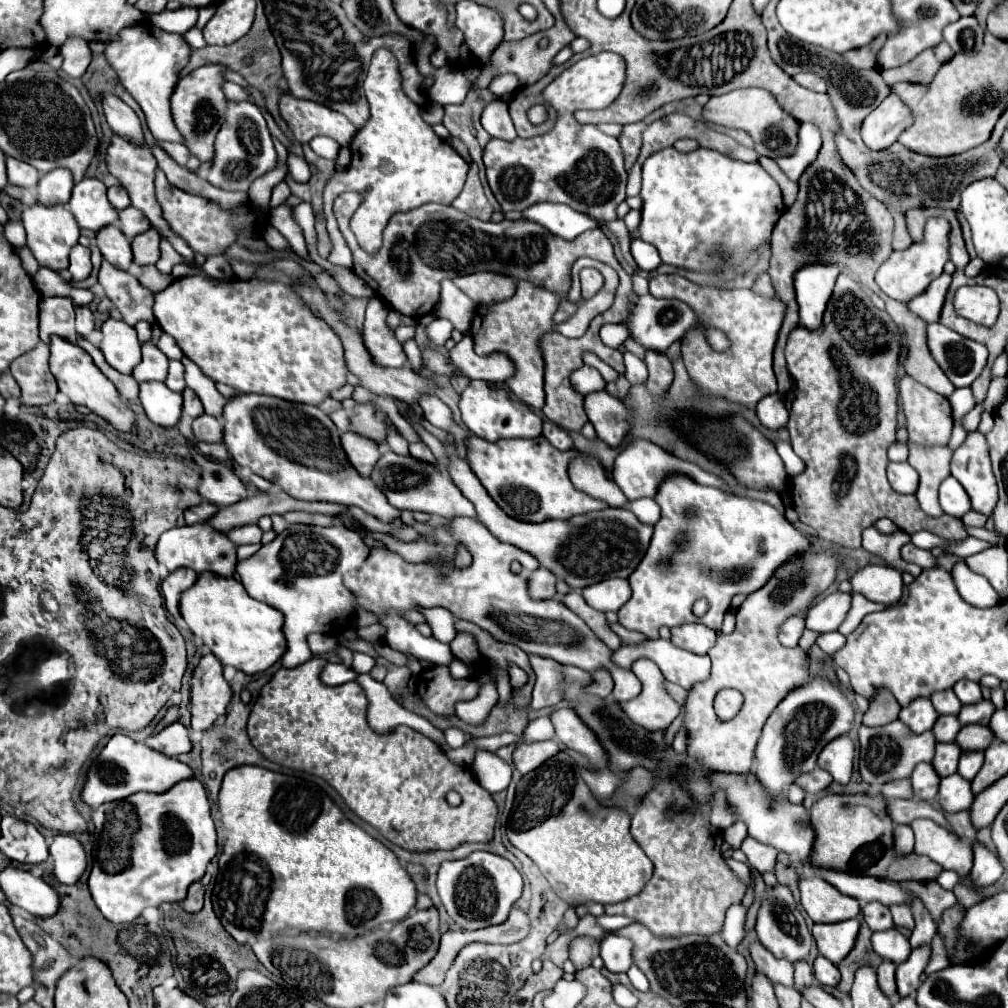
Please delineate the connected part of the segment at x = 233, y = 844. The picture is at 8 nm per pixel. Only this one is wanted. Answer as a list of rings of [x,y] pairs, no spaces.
[[[239,765],[231,771],[227,771],[227,775],[223,777],[221,783],[221,791],[219,791],[219,813],[221,813],[221,821],[223,827],[227,829],[227,841],[223,845],[223,853],[219,857],[219,875],[213,887],[213,909],[215,915],[219,917],[219,921],[223,923],[225,931],[239,943],[255,943],[259,937],[267,933],[279,933],[285,929],[297,929],[297,931],[327,931],[327,933],[337,933],[337,935],[345,935],[345,937],[357,937],[363,935],[365,931],[371,931],[375,927],[379,927],[381,923],[387,921],[401,921],[407,917],[407,913],[415,907],[415,883],[411,881],[407,869],[399,863],[399,859],[395,857],[395,853],[391,849],[387,849],[381,841],[373,839],[369,833],[365,833],[359,825],[351,823],[349,819],[345,819],[345,813],[335,805],[333,799],[327,799],[327,791],[311,781],[311,779],[301,779],[295,775],[283,775],[283,773],[275,773],[257,765]]]

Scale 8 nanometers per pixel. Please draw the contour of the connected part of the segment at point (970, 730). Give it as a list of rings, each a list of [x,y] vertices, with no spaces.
[[[971,723],[971,725],[963,727],[963,731],[959,731],[955,741],[965,751],[985,751],[991,745],[993,739],[995,739],[995,733],[987,725],[979,725],[979,723],[975,725],[975,723]]]

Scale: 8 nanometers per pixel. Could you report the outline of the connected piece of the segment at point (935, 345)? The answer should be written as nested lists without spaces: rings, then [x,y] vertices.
[[[931,323],[927,337],[935,361],[955,387],[969,387],[987,365],[989,351],[985,345],[963,337],[941,323]]]

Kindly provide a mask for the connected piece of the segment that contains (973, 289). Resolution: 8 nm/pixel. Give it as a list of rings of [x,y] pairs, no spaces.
[[[965,285],[955,295],[955,309],[961,317],[991,327],[999,315],[999,299],[991,287]]]

